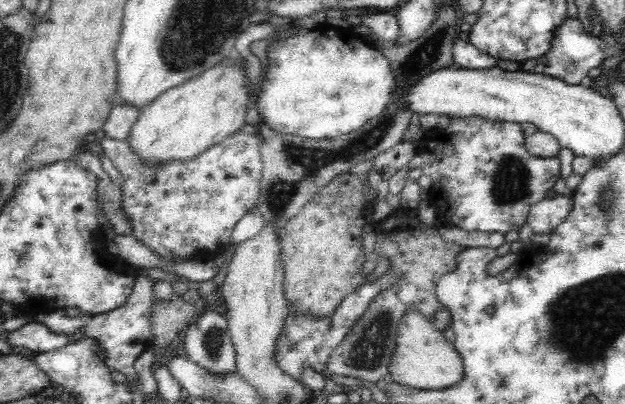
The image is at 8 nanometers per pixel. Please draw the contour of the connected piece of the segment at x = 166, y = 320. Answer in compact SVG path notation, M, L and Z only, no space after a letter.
M181 297L169 303L154 301L154 337L151 345L160 349L168 346L177 333L184 332L198 315L195 305L191 306L182 302Z

